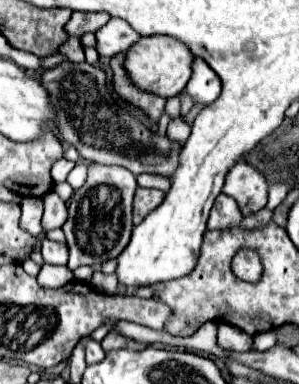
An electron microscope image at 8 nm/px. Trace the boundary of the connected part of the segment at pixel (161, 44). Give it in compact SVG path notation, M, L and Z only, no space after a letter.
M148 36L140 38L128 52L126 52L126 70L136 86L142 86L142 90L150 90L152 94L158 94L162 98L170 98L180 94L190 76L192 76L192 62L194 54L188 46L184 46L178 38L172 36Z

